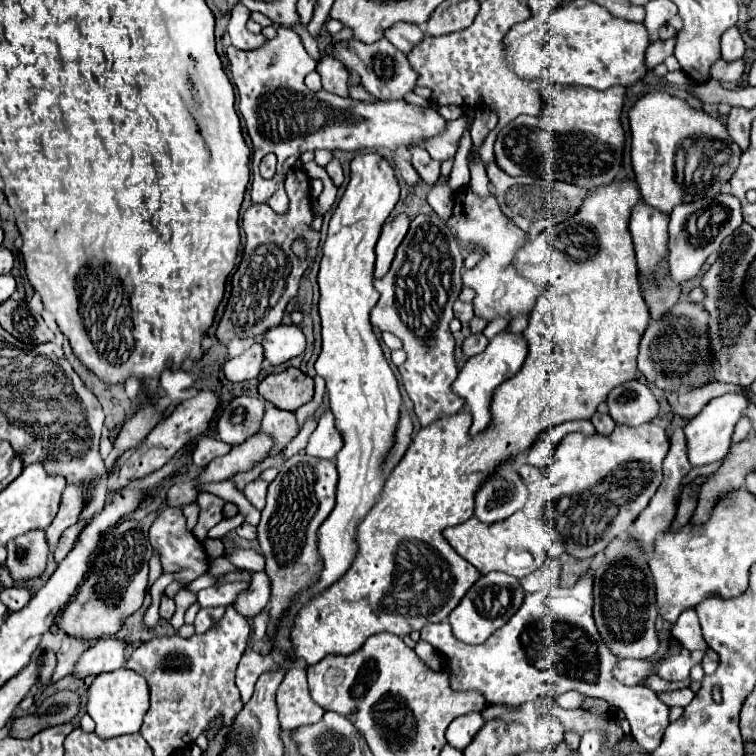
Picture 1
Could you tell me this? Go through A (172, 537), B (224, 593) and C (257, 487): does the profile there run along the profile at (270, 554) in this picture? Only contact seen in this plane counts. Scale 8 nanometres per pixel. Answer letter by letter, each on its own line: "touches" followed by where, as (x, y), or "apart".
A: apart
B: apart
C: touches (265, 497)

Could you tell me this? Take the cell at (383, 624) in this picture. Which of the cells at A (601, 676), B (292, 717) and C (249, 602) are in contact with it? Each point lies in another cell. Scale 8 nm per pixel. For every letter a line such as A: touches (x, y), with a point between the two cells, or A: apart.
A: touches (431, 623)
B: touches (300, 659)
C: apart

